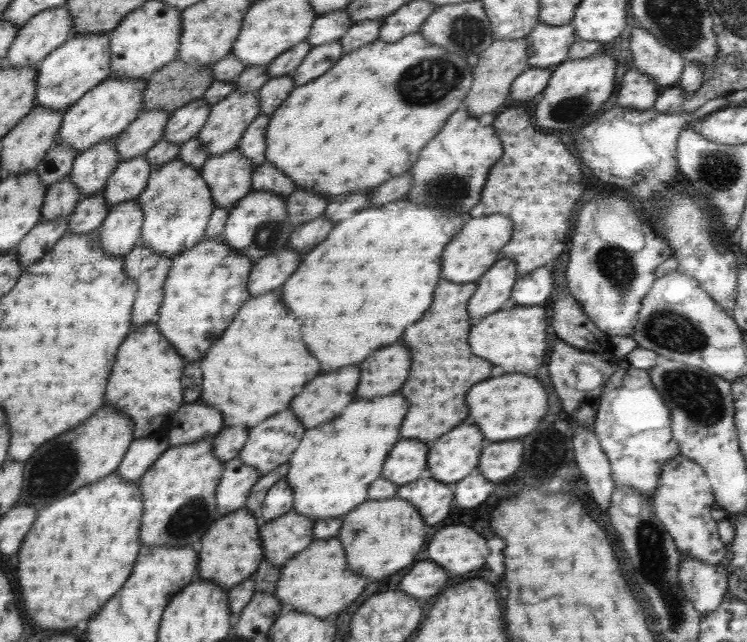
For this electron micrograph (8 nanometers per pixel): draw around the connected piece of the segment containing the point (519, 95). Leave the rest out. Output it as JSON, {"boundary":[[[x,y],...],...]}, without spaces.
{"boundary":[[[529,67],[522,71],[510,87],[510,98],[518,102],[528,102],[546,88],[552,69]]]}

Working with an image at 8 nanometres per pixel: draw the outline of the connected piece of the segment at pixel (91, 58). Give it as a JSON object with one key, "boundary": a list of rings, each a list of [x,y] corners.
{"boundary":[[[80,34],[71,36],[56,50],[52,50],[36,66],[36,102],[46,110],[65,110],[88,90],[98,86],[104,78],[111,76],[110,42],[108,34]]]}

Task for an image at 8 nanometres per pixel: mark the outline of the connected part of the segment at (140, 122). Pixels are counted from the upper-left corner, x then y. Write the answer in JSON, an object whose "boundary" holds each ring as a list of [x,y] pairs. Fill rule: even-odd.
{"boundary":[[[164,110],[141,112],[115,141],[115,150],[120,161],[126,161],[148,153],[163,138],[164,127],[170,114]]]}

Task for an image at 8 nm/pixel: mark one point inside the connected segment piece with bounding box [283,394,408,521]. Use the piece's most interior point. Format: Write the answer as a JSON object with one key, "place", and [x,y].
{"place":[329,472]}

